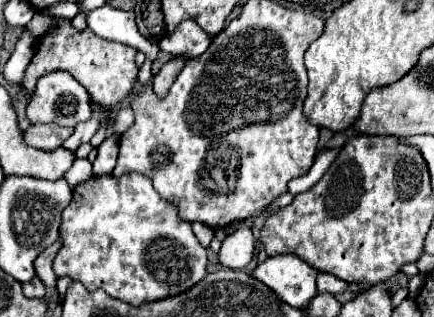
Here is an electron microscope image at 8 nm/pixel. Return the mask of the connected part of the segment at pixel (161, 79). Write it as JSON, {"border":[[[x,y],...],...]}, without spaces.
{"border":[[[171,57],[161,69],[159,73],[153,77],[153,89],[159,97],[165,97],[169,87],[173,85],[175,77],[179,75],[179,69],[183,69],[185,65],[185,57]]]}

